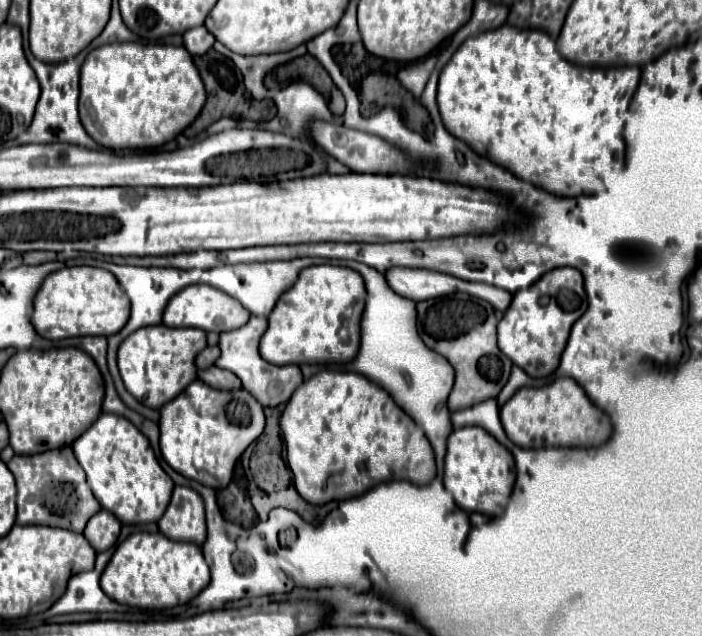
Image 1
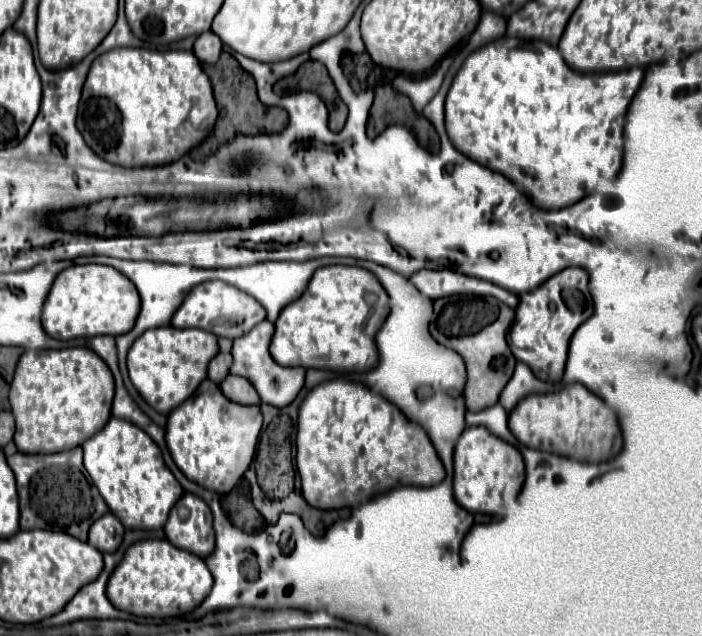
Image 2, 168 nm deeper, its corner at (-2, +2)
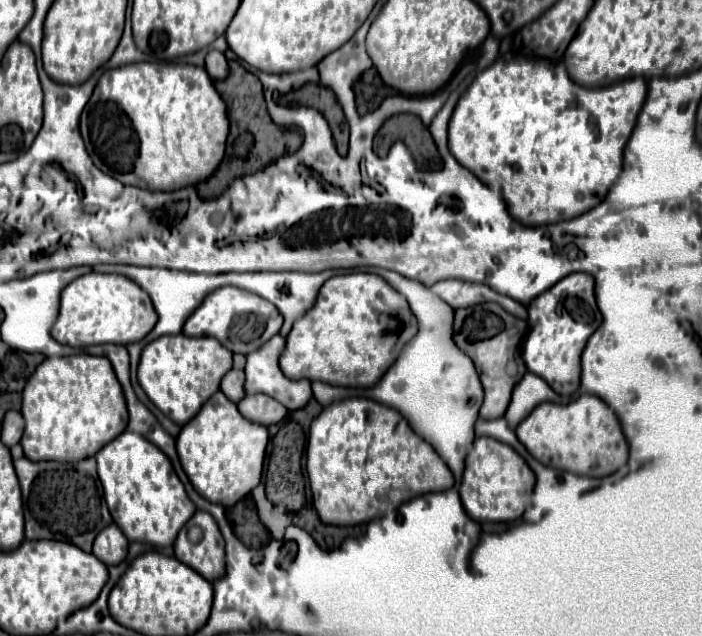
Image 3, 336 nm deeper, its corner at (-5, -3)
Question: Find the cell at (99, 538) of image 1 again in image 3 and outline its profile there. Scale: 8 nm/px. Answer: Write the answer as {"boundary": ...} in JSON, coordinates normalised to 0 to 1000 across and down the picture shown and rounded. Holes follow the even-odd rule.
{"boundary":[[[165,822],[154,825],[134,851],[134,873],[151,888],[168,888],[182,869],[182,847]]]}

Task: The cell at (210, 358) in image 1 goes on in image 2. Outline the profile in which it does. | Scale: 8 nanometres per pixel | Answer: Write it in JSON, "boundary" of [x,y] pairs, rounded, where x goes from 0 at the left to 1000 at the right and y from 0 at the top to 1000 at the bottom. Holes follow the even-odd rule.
{"boundary":[[[312,553],[298,572],[298,597],[303,597],[306,604],[315,604],[326,591],[326,572],[329,569],[332,569],[329,557]]]}

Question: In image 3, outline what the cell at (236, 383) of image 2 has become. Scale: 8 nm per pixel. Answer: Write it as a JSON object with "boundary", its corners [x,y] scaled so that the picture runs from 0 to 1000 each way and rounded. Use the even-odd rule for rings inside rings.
{"boundary":[[[365,618],[365,621],[348,621],[339,634],[336,634],[339,646],[356,659],[356,662],[365,662],[370,668],[387,668],[387,665],[396,665],[407,656],[410,643],[405,643],[405,637],[399,637],[396,631],[390,631],[387,624],[382,621],[373,621],[373,618]]]}

